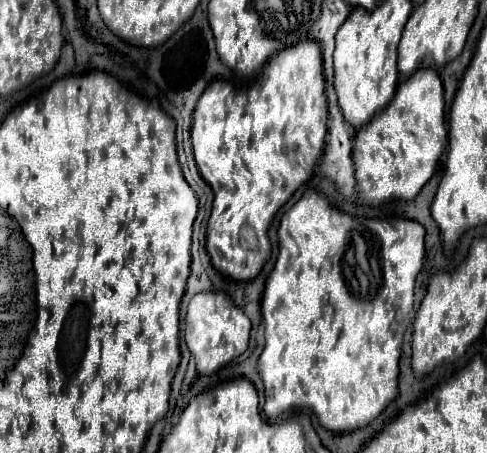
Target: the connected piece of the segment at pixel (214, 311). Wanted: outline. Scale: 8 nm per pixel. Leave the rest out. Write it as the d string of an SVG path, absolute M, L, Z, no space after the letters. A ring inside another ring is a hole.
M209 291L195 295L189 303L185 325L187 325L185 329L187 347L195 357L199 375L213 375L247 349L251 321L239 307L235 307L235 303L225 293Z

